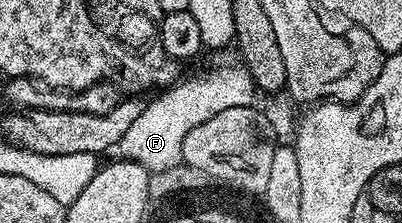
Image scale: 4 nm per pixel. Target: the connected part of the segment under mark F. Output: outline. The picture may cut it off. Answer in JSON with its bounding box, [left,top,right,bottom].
[118,62,256,173]

